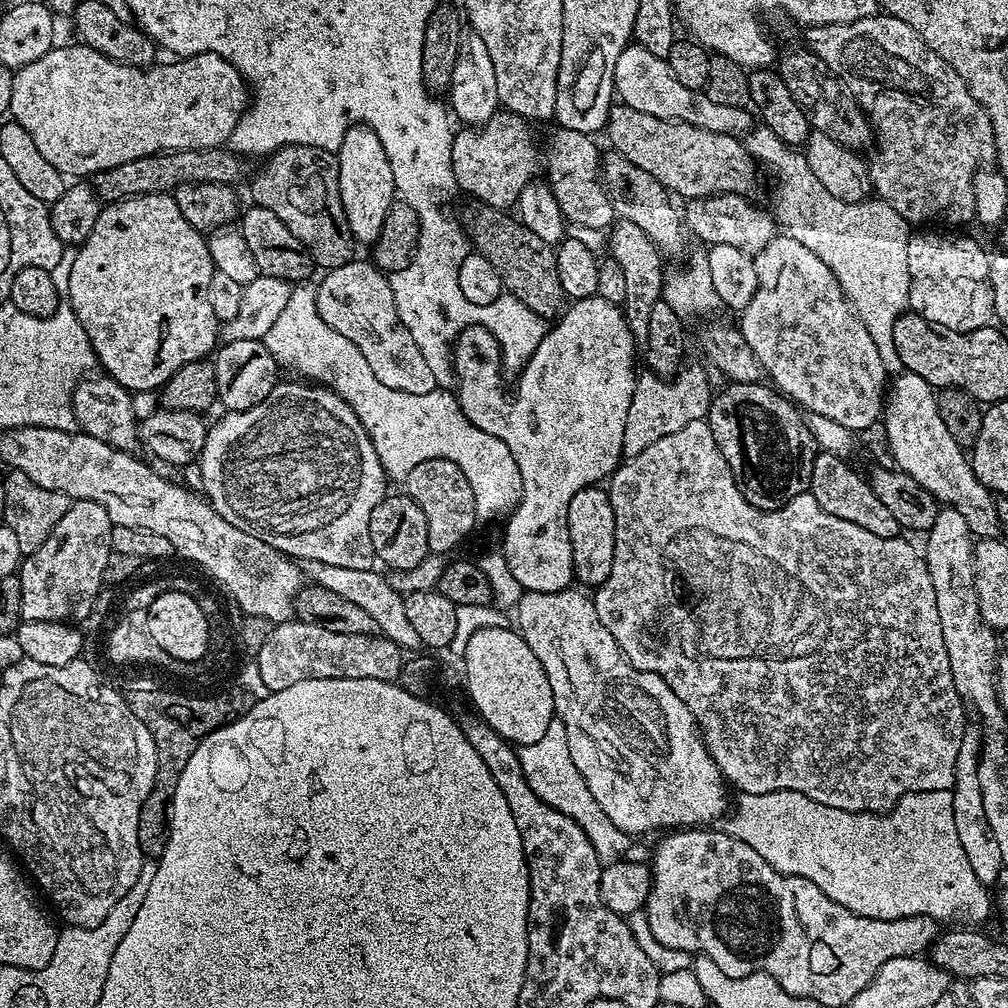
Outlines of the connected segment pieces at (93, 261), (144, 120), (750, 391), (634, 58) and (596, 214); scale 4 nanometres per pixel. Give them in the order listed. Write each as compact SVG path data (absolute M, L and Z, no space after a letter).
M166 192L146 194L145 196L135 196L129 200L119 200L116 204L104 204L98 214L98 222L94 222L94 230L90 230L90 238L86 238L86 242L79 245L75 251L74 266L70 266L70 278L66 289L67 303L71 304L78 322L82 322L82 330L86 330L86 334L90 338L90 346L94 350L99 367L121 386L133 394L152 391L155 393L164 387L165 382L175 372L182 370L182 366L186 366L186 362L203 360L213 355L218 344L218 321L208 297L214 271L210 250L205 233L190 226L190 222L186 222L186 218L182 218L182 210L178 210L175 195Z
M78 44L76 46L66 46L65 48L53 47L48 53L43 54L37 61L30 62L24 68L17 68L14 72L14 98L12 99L12 106L10 109L10 116L15 123L22 126L22 130L26 130L26 134L30 134L30 138L34 138L34 146L38 146L38 151L46 157L46 162L50 162L50 166L54 166L54 170L58 170L66 178L91 178L95 172L101 172L102 170L110 170L110 166L122 166L122 162L134 162L134 158L146 158L152 156L156 152L189 152L190 150L198 150L199 148L219 148L227 145L230 134L234 130L234 126L238 126L241 116L244 115L249 103L250 103L250 89L247 84L244 83L243 76L240 75L240 71L237 70L230 62L226 62L226 58L222 58L218 54L210 52L202 52L194 54L193 56L186 56L183 58L176 58L171 61L173 64L160 64L161 62L153 63L151 66L145 66L143 68L135 68L129 64L123 64L117 60L111 60L106 58L106 54L102 54L98 50L94 50L90 46L85 44Z
M732 382L727 386L729 388L724 388L721 392L719 389L713 395L712 405L708 408L706 419L710 434L714 434L714 442L718 442L718 450L722 450L722 458L726 458L746 502L750 502L750 506L761 508L763 512L774 512L798 494L808 491L810 470L814 470L814 458L818 451L814 434L810 434L808 421L802 415L801 409L773 387L762 382Z
M635 42L628 44L619 55L617 65L614 66L613 86L615 95L623 103L634 110L642 110L642 114L654 114L654 118L680 120L695 128L729 134L747 133L754 124L753 113L748 108L718 106L718 102L710 102L704 91L695 92L682 86L682 82L674 78L674 70L670 70L665 57L650 54Z
M562 127L555 129L552 141L548 144L548 175L546 181L552 188L554 198L557 199L561 214L569 225L577 224L580 228L604 228L607 229L613 223L614 213L612 203L608 197L608 191L604 188L600 179L601 149L596 149L596 144L591 135L578 133L577 130L568 130Z

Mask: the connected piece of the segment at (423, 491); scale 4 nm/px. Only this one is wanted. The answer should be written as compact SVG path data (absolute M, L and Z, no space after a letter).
M427 460L418 462L414 470L410 470L406 481L406 494L418 506L422 506L422 514L426 514L426 530L428 531L428 550L432 554L449 554L472 532L472 527L478 524L476 518L476 503L474 502L474 490L470 490L470 482L466 474L452 460Z

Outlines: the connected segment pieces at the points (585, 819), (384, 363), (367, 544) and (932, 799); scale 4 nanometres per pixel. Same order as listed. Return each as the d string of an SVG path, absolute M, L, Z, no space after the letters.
M552 719L550 725L541 739L533 745L521 747L518 752L522 774L530 786L538 794L540 800L547 805L558 810L560 813L572 817L583 828L583 832L590 838L591 844L595 848L596 856L599 857L603 865L616 863L626 853L630 846L631 837L620 830L606 818L602 808L594 800L590 788L586 786L582 774L578 773L578 768L574 766L573 759L570 758L569 744L566 742L565 726L560 720Z
M353 258L346 266L338 266L325 275L328 277L316 288L318 314L326 326L338 330L342 338L350 338L362 350L362 358L374 370L378 382L406 394L430 394L437 387L437 377L426 363L418 342L414 342L410 330L398 318L391 279L375 264L364 260Z
M278 382L258 406L241 412L225 411L224 417L209 427L198 457L203 495L230 526L261 536L289 558L347 566L350 570L372 568L370 514L386 495L384 467L378 462L378 454L360 419L337 392L299 383Z
M779 788L770 794L737 795L727 820L726 831L746 842L746 846L754 846L774 870L814 882L814 886L818 886L818 890L835 904L846 906L846 910L859 916L879 920L928 916L931 920L943 922L967 908L972 908L976 920L986 919L988 908L990 912L989 893L985 885L974 878L966 850L962 850L962 842L958 842L954 830L954 802L949 789L911 792L903 796L891 812L877 814L834 810L834 806L822 806L822 802L814 802L806 794Z

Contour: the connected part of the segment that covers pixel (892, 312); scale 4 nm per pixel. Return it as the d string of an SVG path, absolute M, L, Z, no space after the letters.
M763 126L753 127L748 138L746 147L752 159L763 167L765 164L766 167L772 168L773 174L776 175L776 197L772 200L770 212L777 225L787 235L802 242L806 250L818 254L818 258L822 258L826 266L830 266L834 278L839 282L844 296L852 306L852 311L856 313L862 326L866 326L870 338L874 338L874 346L878 346L878 354L882 354L885 373L899 373L900 359L898 350L894 350L894 322L898 322L898 318L909 311L910 269L907 266L907 244L910 225L908 221L902 218L902 214L898 214L898 210L894 210L886 201L879 198L872 198L859 204L847 204L836 200L834 194L830 194L830 190L826 190L826 186L822 186L822 182L814 178L803 151L793 150L779 140L770 129Z

